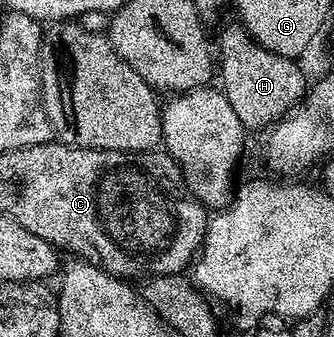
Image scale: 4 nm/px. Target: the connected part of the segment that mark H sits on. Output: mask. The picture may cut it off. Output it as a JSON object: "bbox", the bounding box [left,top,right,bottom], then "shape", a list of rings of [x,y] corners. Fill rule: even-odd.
{"bbox":[216,24,308,131],"shape":[[[235,24],[224,27],[218,42],[216,38],[216,50],[220,55],[220,74],[222,70],[220,89],[226,95],[228,104],[232,104],[236,116],[240,116],[240,124],[246,127],[247,131],[265,131],[279,118],[285,118],[305,99],[308,81],[306,82],[305,76],[302,75],[299,63],[295,59],[268,52],[259,46],[254,38],[246,33],[245,26]]]}

